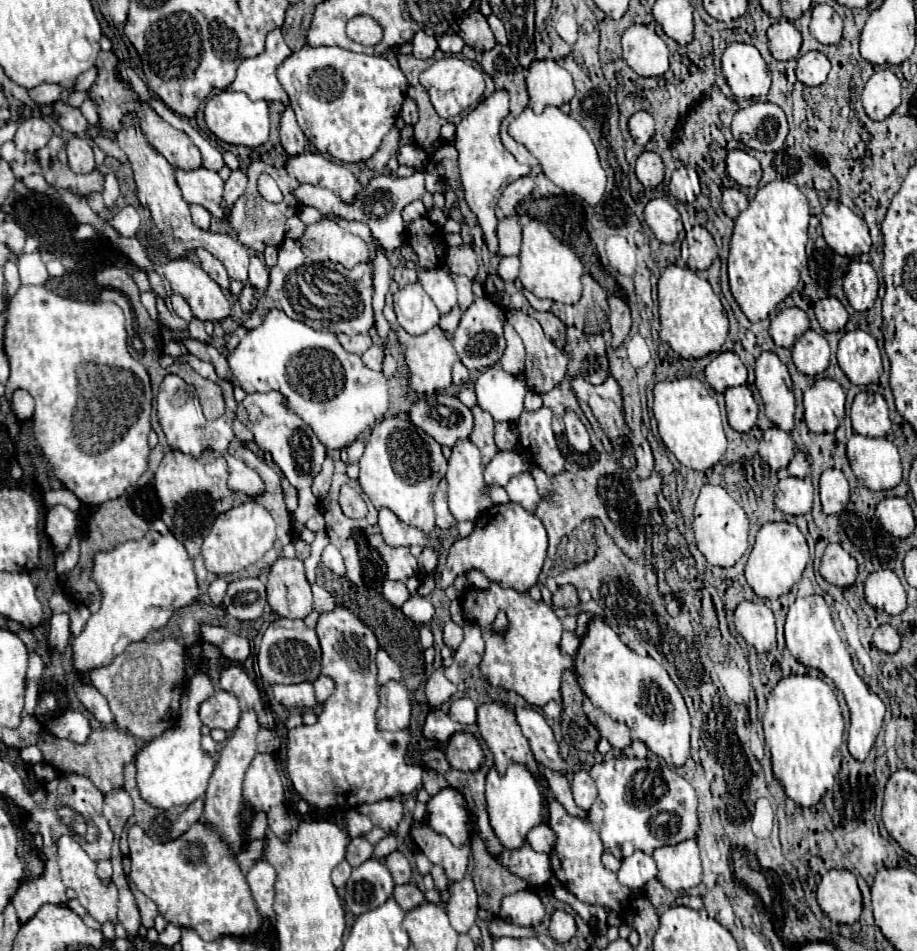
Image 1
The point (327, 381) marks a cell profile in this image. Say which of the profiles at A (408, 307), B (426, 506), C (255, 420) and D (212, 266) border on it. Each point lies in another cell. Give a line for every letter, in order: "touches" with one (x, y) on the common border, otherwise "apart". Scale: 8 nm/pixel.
A: apart
B: touches (376, 423)
C: touches (296, 414)
D: apart

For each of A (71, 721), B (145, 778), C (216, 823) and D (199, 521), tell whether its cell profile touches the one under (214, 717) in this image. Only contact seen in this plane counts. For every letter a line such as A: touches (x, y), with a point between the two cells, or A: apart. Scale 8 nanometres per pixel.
A: apart
B: touches (200, 705)
C: touches (237, 723)
D: apart

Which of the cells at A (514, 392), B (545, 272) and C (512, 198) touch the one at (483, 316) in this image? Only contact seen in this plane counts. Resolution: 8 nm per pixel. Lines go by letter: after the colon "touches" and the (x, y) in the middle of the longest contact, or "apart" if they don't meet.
A: touches (487, 367)
B: apart
C: apart

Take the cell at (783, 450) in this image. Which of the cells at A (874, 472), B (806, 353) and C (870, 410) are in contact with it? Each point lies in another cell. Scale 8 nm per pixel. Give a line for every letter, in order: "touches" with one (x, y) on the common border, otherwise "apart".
A: apart
B: apart
C: apart

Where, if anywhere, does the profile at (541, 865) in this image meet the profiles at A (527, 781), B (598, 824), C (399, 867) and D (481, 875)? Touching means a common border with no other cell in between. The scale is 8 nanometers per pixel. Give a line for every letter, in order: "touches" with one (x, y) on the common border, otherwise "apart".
A: touches (516, 847)
B: apart
C: apart
D: touches (513, 872)

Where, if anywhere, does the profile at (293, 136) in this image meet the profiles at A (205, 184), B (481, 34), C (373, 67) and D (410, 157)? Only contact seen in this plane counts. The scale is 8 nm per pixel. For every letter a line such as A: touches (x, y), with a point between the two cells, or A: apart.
A: apart
B: apart
C: touches (297, 122)
D: apart

